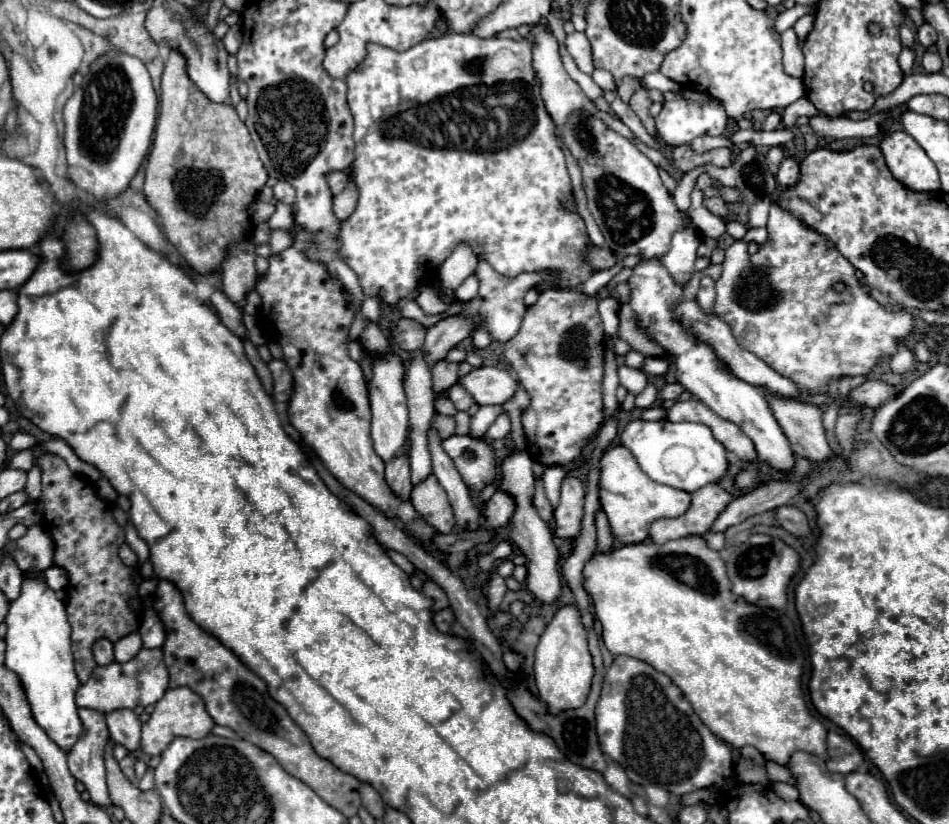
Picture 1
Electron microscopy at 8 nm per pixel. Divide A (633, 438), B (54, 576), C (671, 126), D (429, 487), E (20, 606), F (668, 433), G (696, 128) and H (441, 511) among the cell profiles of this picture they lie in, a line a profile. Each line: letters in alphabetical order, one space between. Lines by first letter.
A F
B
C G
D H
E

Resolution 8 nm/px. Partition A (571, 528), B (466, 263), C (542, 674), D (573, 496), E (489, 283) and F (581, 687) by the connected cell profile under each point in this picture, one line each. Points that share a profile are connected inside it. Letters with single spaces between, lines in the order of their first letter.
A D
B
C F
E

